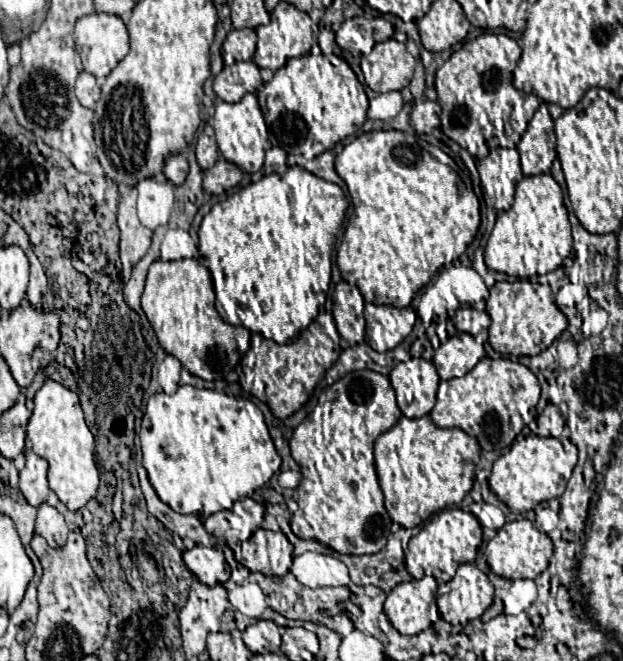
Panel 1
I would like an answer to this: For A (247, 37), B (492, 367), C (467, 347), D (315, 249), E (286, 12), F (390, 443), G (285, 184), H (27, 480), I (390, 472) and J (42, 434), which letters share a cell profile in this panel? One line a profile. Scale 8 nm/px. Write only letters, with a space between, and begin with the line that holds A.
A
B
C
D G
E
F I
H
J

